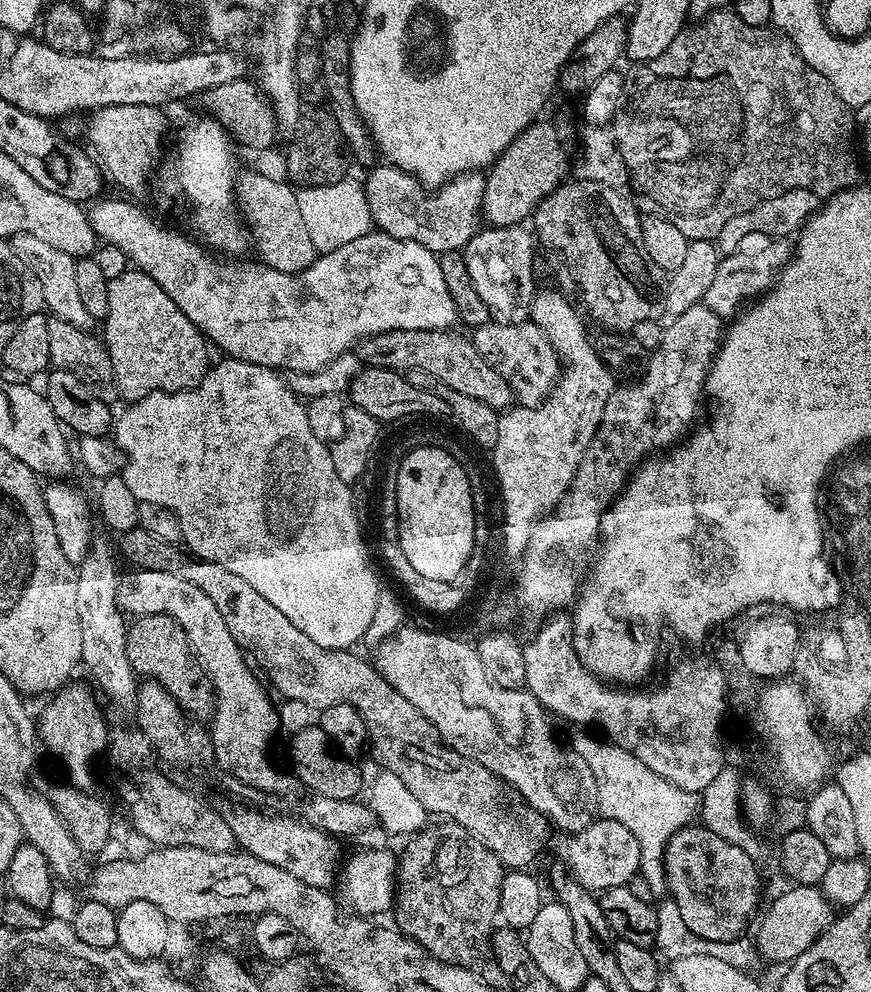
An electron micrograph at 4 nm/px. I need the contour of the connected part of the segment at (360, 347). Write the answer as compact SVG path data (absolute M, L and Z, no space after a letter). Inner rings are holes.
M388 330L361 340L354 351L361 365L369 368L385 368L405 374L410 370L422 370L438 378L442 386L450 386L450 390L458 390L458 394L466 394L466 398L478 398L478 402L486 402L486 406L497 410L513 407L514 397L506 378L502 378L502 374L498 374L482 354L478 354L467 335L456 334L452 330Z

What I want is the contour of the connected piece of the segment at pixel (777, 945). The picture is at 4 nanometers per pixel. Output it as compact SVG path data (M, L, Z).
M811 884L788 886L788 889L769 906L763 909L759 917L760 929L754 933L757 951L765 961L773 960L779 966L787 966L799 958L810 946L814 946L816 939L828 929L834 919L834 905L832 905L819 887Z

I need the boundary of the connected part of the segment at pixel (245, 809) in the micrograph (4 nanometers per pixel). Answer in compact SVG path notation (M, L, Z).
M236 806L240 808L227 809L224 812L226 822L230 830L234 830L234 838L237 845L251 856L262 858L262 862L270 862L270 866L278 866L278 870L286 870L286 874L294 874L302 883L309 888L327 889L328 883L336 876L336 867L340 864L341 841L329 832L324 832L312 824L304 823L303 819L291 820L288 816L267 816L264 812L252 808L256 806Z

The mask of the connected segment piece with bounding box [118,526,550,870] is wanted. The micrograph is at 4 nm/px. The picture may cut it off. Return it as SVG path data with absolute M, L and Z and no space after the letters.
M138 526L128 532L119 533L118 540L120 540L121 554L132 563L133 569L166 570L170 574L178 574L178 578L186 578L186 582L194 582L194 586L198 586L202 594L210 594L210 602L214 602L214 606L218 606L218 610L222 612L230 634L241 648L260 655L261 662L268 667L268 676L273 684L271 687L273 689L276 687L284 700L297 699L300 705L308 710L311 710L310 708L319 710L339 704L354 706L354 710L358 710L366 722L370 752L372 748L372 756L380 763L379 767L394 774L428 814L454 824L461 824L463 828L470 830L474 838L478 838L490 850L494 850L494 854L498 854L505 869L524 870L532 866L528 864L535 862L536 855L543 848L544 839L550 831L548 819L519 799L508 800L509 786L490 770L486 770L486 766L448 747L440 739L438 730L431 722L421 712L414 710L414 706L410 706L410 702L406 702L406 698L402 698L402 694L398 694L394 686L387 684L369 661L367 664L362 657L355 656L355 651L352 650L318 646L318 642L306 638L306 634L302 634L302 630L298 630L298 626L294 626L294 622L290 622L286 614L279 613L270 602L266 602L266 598L262 598L262 594L258 594L254 586L250 586L238 575L222 570L216 564L196 559L183 547L162 542L162 538L154 538L152 534L146 534L146 530Z

